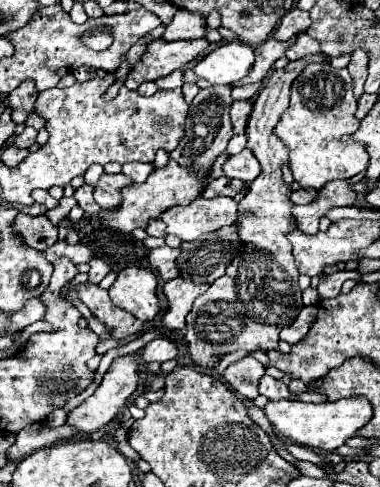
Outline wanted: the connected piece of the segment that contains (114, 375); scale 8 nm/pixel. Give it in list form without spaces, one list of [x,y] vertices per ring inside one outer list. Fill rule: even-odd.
[[[127,354],[121,358],[115,358],[111,368],[103,374],[101,384],[97,386],[97,390],[93,392],[93,396],[89,396],[81,406],[73,408],[67,416],[67,424],[79,428],[83,434],[91,434],[95,430],[101,430],[105,424],[109,424],[119,412],[121,408],[125,408],[127,400],[133,396],[133,392],[139,386],[139,362],[137,362],[137,354]]]

